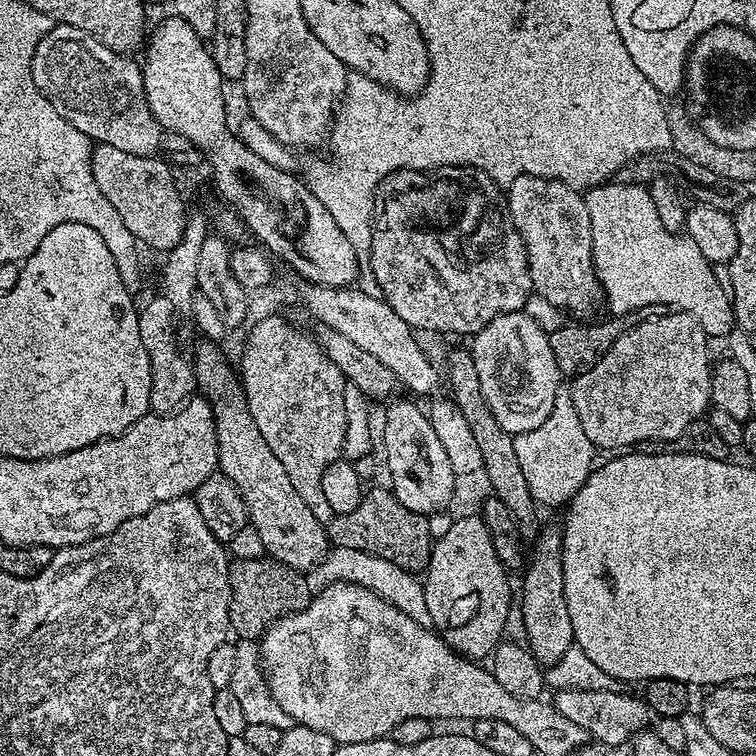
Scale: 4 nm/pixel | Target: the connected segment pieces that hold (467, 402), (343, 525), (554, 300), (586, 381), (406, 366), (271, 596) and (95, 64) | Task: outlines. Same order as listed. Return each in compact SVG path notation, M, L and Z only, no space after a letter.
M467 347L456 348L448 356L448 376L446 372L446 388L450 391L451 400L462 410L462 418L470 425L470 431L478 442L478 450L482 454L482 476L488 479L491 491L514 514L520 526L521 537L525 541L535 541L538 524L535 524L538 505L532 499L526 486L526 478L522 474L522 466L518 463L518 454L514 451L513 433L502 430L498 418L494 418L494 410L486 402L486 394L482 394L482 381L478 379L478 370L474 366L474 358Z
M369 487L356 509L350 510L350 514L333 516L326 525L326 531L329 541L337 548L362 550L366 554L386 558L386 562L394 562L394 566L402 570L420 574L428 567L434 543L434 531L428 520L423 512L406 510L406 506L402 506L402 502L398 502L396 495L387 487Z
M519 176L514 178L514 182L507 185L506 195L508 197L508 209L510 210L510 218L514 222L514 226L518 230L518 234L522 238L522 242L526 246L526 254L528 255L528 265L530 266L530 278L535 295L540 299L550 302L555 308L559 308L565 314L571 312L588 312L596 303L601 303L602 289L600 279L596 277L596 264L592 260L592 235L590 234L590 210L586 210L586 202L583 195L577 189L566 186L557 180L543 180L537 176Z
M668 310L663 314L665 316L660 316L657 320L644 320L641 324L633 323L628 331L622 334L622 338L618 338L618 342L614 342L614 346L610 346L610 350L606 350L606 354L593 368L586 370L586 374L577 376L571 381L574 410L578 410L578 422L582 422L582 430L586 430L586 438L590 438L593 449L616 448L612 450L628 450L643 440L673 440L678 438L678 434L682 434L682 430L686 430L686 426L690 426L690 422L701 419L709 411L712 376L710 362L708 364L710 337L704 332L691 312Z
M308 284L305 287L304 304L314 321L338 331L343 337L350 338L355 345L362 346L367 353L374 354L397 375L399 383L420 396L431 397L436 387L441 387L442 376L436 373L434 365L428 361L422 345L416 341L417 333L388 305L379 295L359 292L359 287L323 288L321 284Z
M267 555L245 560L233 559L228 570L228 581L232 596L228 599L228 626L239 639L256 640L267 632L271 624L282 616L302 610L313 598L313 589L308 589L309 577L303 572L294 570L282 562L269 558Z
M57 23L42 38L42 42L38 42L38 50L34 50L34 58L32 59L32 77L34 78L34 86L38 86L41 94L56 107L58 114L62 114L62 118L66 118L66 122L70 122L70 126L74 126L82 134L86 134L88 139L96 144L109 144L114 146L114 150L126 150L126 154L138 154L139 156L151 156L159 153L160 136L162 137L162 129L160 124L154 118L154 114L150 110L150 106L146 102L146 90L144 89L144 74L139 63L132 61L131 55L123 52L115 52L110 50L110 46L106 46L98 38L94 38L90 34L86 34L86 30L78 30L69 24Z

